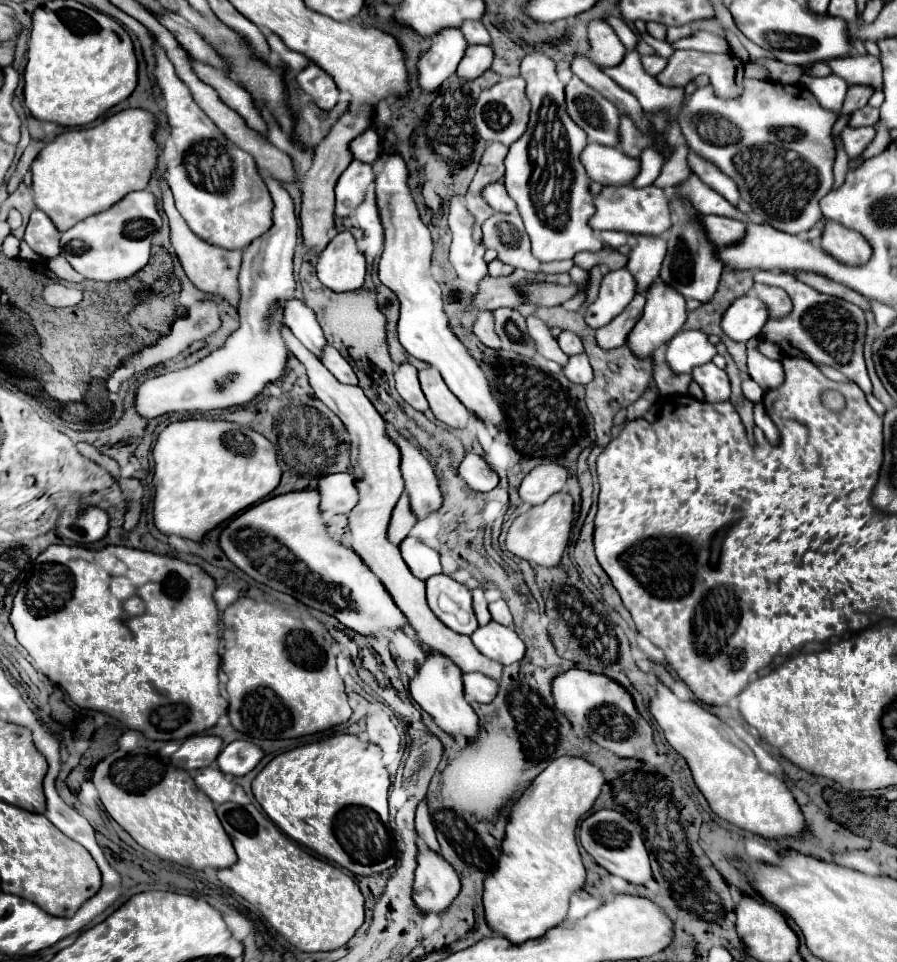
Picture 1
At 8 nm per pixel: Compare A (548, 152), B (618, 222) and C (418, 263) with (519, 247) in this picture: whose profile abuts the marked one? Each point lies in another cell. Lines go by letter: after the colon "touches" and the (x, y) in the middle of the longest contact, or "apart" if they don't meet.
A: touches (526, 230)
B: apart
C: apart

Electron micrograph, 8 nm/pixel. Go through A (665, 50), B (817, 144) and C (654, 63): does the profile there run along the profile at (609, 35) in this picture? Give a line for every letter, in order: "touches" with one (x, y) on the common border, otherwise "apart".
A: apart
B: touches (617, 63)
C: apart

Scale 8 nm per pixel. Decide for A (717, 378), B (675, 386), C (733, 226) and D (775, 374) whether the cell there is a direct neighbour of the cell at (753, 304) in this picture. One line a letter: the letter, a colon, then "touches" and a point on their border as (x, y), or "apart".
A: apart
B: apart
C: apart
D: touches (753, 338)

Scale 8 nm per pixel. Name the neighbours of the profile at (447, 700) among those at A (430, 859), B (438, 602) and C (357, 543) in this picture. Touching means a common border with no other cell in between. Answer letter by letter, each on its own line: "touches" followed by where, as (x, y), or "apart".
A: apart
B: apart
C: touches (449, 658)

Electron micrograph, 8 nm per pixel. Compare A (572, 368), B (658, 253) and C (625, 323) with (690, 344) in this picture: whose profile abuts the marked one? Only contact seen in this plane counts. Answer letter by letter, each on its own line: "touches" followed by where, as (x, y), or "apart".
A: apart
B: apart
C: apart

